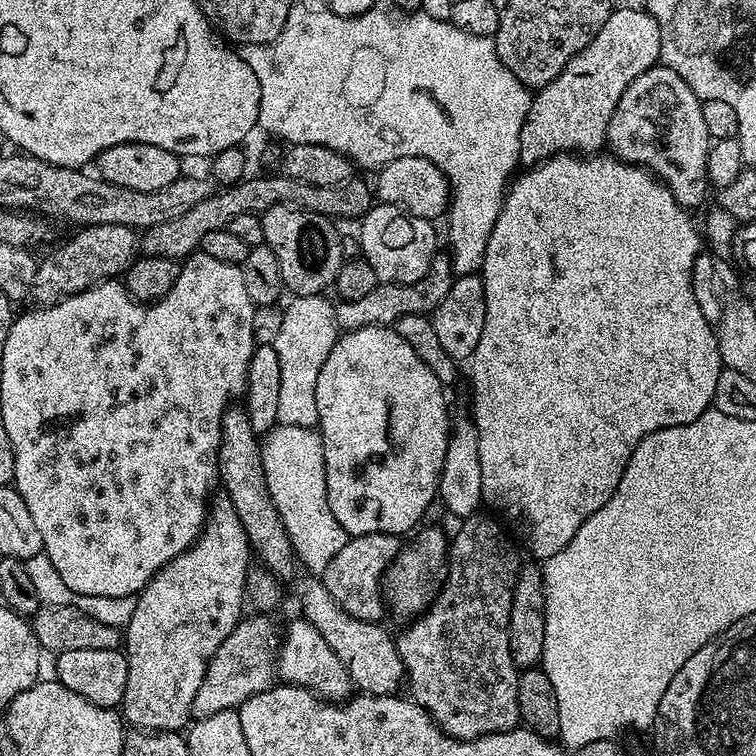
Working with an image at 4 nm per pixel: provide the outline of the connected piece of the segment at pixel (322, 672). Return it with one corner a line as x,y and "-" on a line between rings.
297,618
288,629
283,629
280,650
276,657
276,671
283,683
292,684
295,688
305,688
322,700
343,702
354,692
350,674
342,666
342,662
338,662
338,654
330,650
326,638
322,638
322,634
314,630
312,623
303,618

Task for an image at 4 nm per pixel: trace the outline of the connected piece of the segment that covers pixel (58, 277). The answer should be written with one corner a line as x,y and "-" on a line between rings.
90,226
73,231
73,236
65,244
60,244
45,260
36,265
34,282
28,296
36,306
57,304
67,296
78,294
105,280
123,277
132,261
138,256
138,232
126,226

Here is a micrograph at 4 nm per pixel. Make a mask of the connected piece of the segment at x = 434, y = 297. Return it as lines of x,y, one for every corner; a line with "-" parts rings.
438,254
430,262
430,270
418,282
413,284
382,284
377,283
370,294
353,300
340,300
336,304
336,327
344,332
353,332
366,326
392,326
398,318
406,314
423,316
430,314
450,294
450,286
454,279
452,257
448,254

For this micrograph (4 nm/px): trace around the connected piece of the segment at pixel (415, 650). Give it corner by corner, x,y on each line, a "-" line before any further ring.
473,514
459,521
460,529
456,533
451,533
448,546
448,555
446,557
446,567
443,569
442,577
444,581
439,581
438,591
433,595
426,611
415,617
407,625
408,628
401,636
395,637
396,649
402,658
402,666
406,677
406,688
409,688
411,699
415,700
418,706
422,706
431,714
432,719
440,725
440,729
448,736
456,740
473,740
486,734
495,732
505,732
511,728
517,727
521,723
520,707
518,706
518,682
520,681
520,672
517,669
514,658
510,654
510,606
514,598
514,586
516,579
522,567
522,559
516,553
514,545
508,541
506,533
500,529
501,521
493,518
491,515

